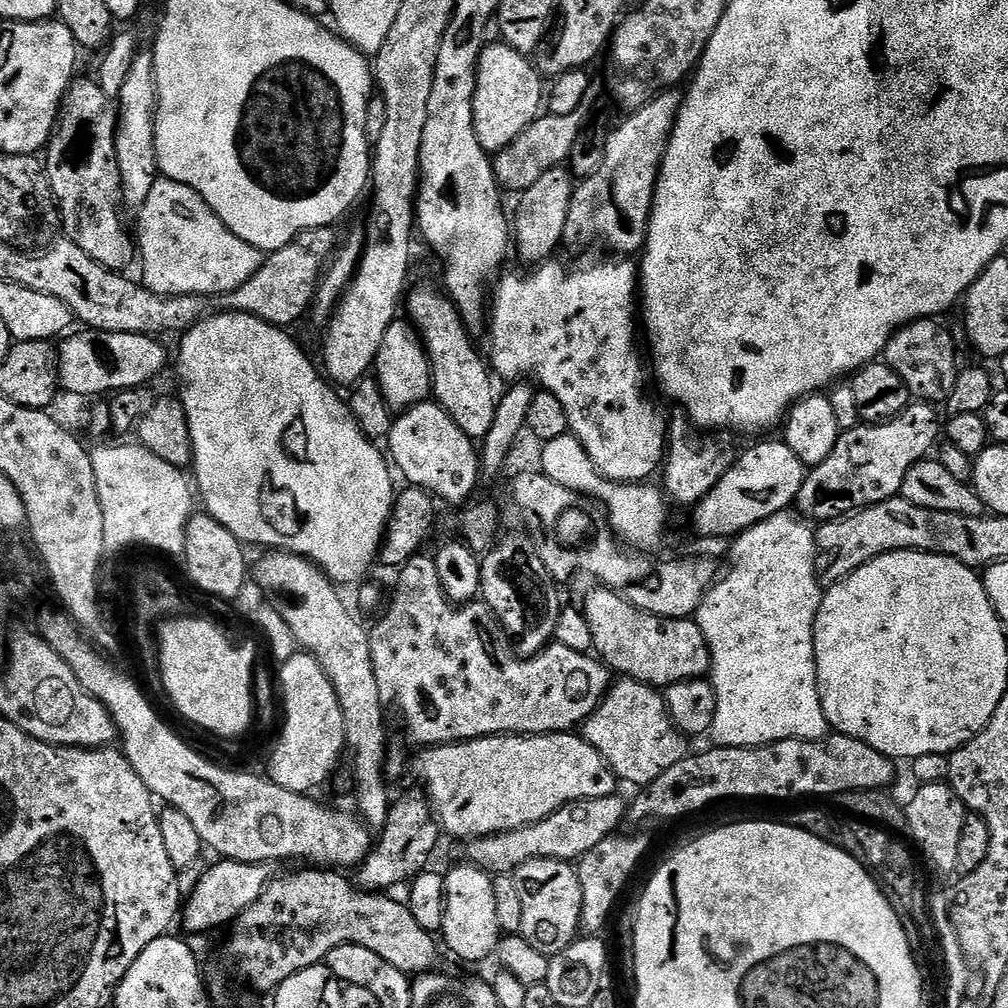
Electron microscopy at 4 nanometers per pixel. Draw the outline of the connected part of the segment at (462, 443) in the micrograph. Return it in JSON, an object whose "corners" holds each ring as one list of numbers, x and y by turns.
{"corners":[[435,402,415,404,393,419,386,452,395,471,399,475,401,472,409,485,425,488,440,502,460,504,470,499,476,492,476,483,482,480,477,445]]}

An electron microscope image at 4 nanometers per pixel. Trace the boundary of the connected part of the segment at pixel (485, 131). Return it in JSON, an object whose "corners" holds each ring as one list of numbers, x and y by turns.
{"corners":[[503,42,487,45,476,67,474,90,474,134,489,154,501,152,522,134,541,115,542,101,546,96,546,84,527,55,514,50]]}

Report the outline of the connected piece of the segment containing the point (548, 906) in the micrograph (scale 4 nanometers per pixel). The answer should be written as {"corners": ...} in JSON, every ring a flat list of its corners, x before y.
{"corners":[[531,860,514,873,518,894,522,898,522,926,519,935,542,950,549,958,566,950,581,935,582,884,577,869,567,860]]}

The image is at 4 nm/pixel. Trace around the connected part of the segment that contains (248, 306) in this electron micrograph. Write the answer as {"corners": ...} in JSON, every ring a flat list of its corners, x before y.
{"corners":[[332,226,314,228,271,253,250,282,242,282,238,290,222,297,223,307,234,312,248,312,277,326,289,326,302,319,304,311,313,307,317,287,338,247,336,230]]}

